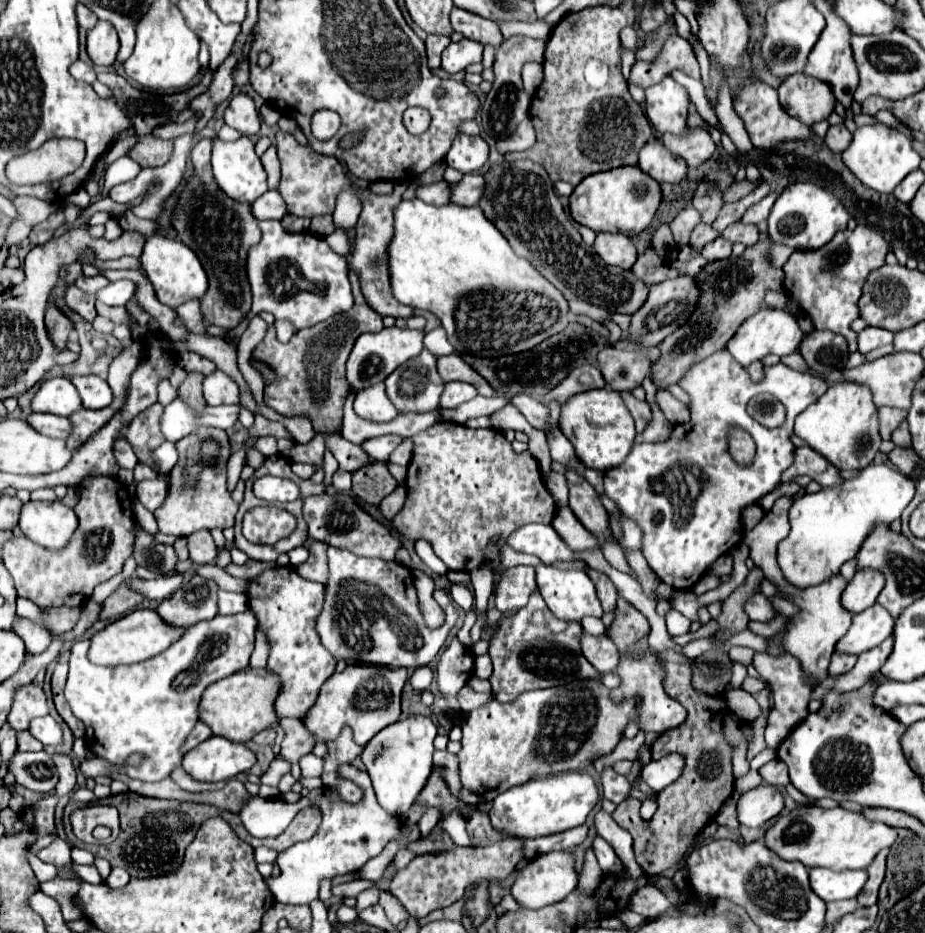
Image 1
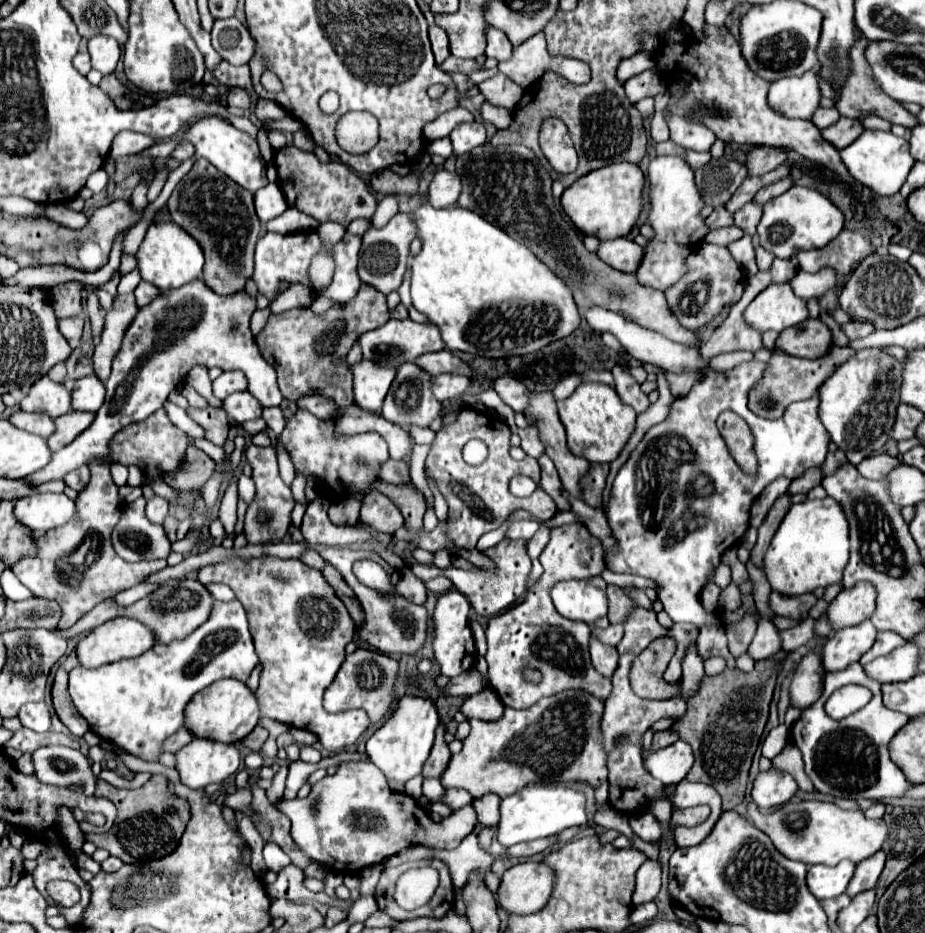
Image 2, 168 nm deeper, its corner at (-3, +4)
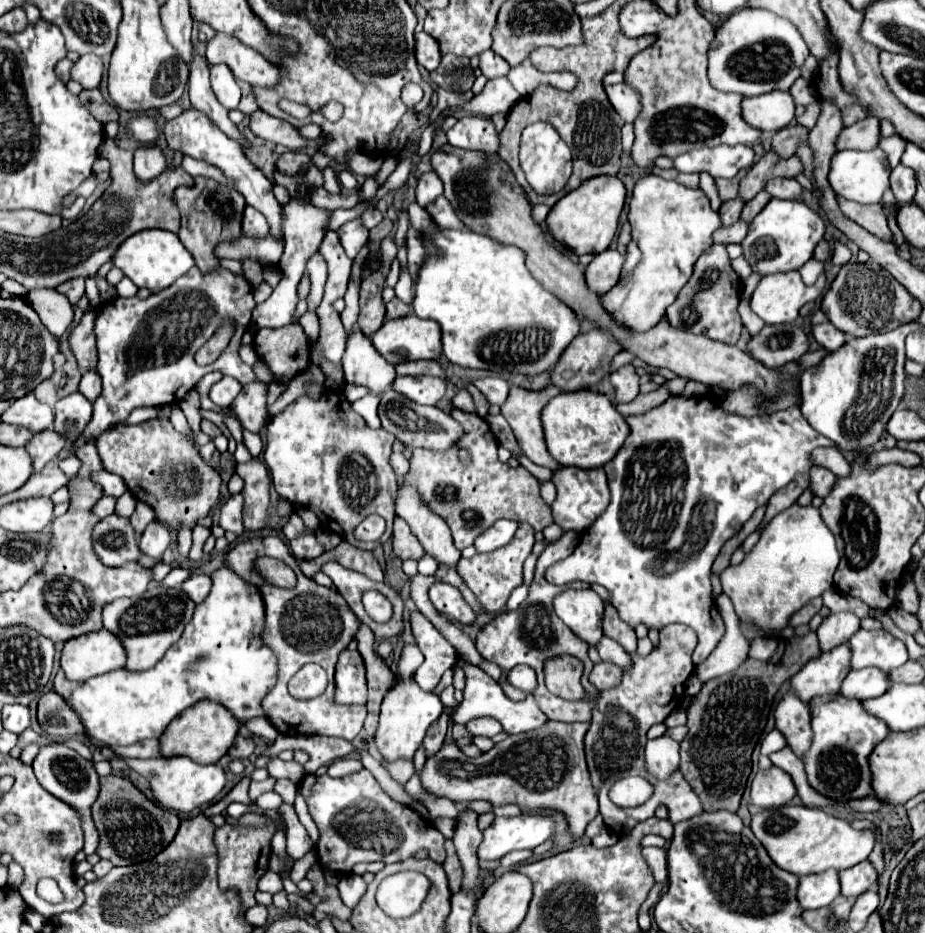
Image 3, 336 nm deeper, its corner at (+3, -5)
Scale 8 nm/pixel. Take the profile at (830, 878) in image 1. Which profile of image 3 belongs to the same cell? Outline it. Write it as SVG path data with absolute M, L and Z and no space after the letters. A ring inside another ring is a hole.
M825 870L799 878L797 902L803 910L815 910L829 906L839 896L841 884L837 882L837 870Z

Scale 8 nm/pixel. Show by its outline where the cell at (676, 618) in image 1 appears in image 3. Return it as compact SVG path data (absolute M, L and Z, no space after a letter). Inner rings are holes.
M671 396L661 406L625 420L631 434L617 456L605 464L611 504L593 522L593 526L581 534L575 552L549 566L545 580L557 586L565 586L575 580L605 586L611 596L609 604L615 606L619 618L633 628L637 624L645 624L647 628L661 630L673 622L691 626L698 637L692 661L693 664L701 664L725 634L725 624L715 608L709 582L711 566L721 546L741 530L759 506L769 502L775 490L781 490L781 486L789 484L797 474L809 472L809 454L813 448L833 446L833 442L817 434L797 406L769 416L743 418L725 414L725 410L705 396ZM667 542L683 544L667 554ZM671 560L675 560L677 566L667 574Z

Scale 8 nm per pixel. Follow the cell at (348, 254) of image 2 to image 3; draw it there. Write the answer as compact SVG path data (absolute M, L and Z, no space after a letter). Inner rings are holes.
M355 218L351 222L345 222L339 230L337 230L337 236L341 240L341 246L343 250L347 250L347 256L349 258L355 258L359 254L359 250L367 244L367 236L369 236L369 230L361 224L361 218Z

